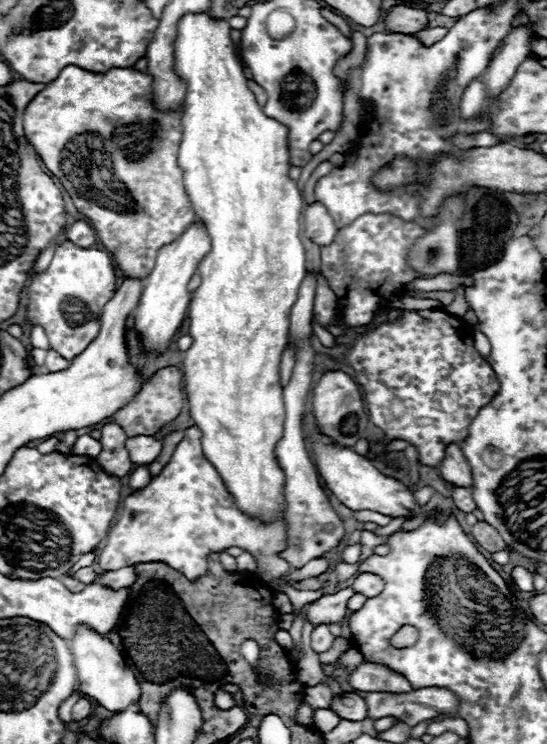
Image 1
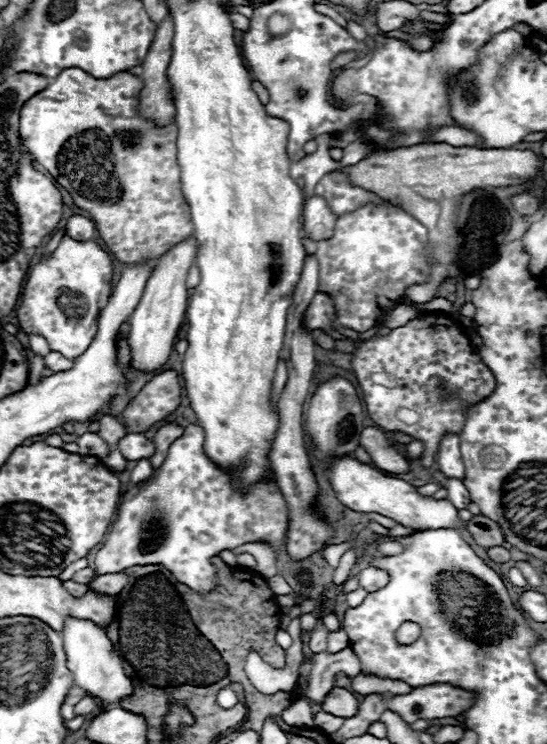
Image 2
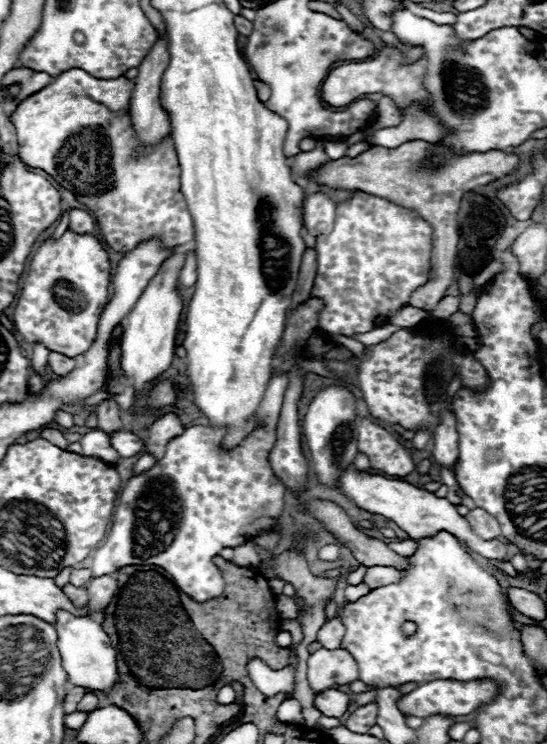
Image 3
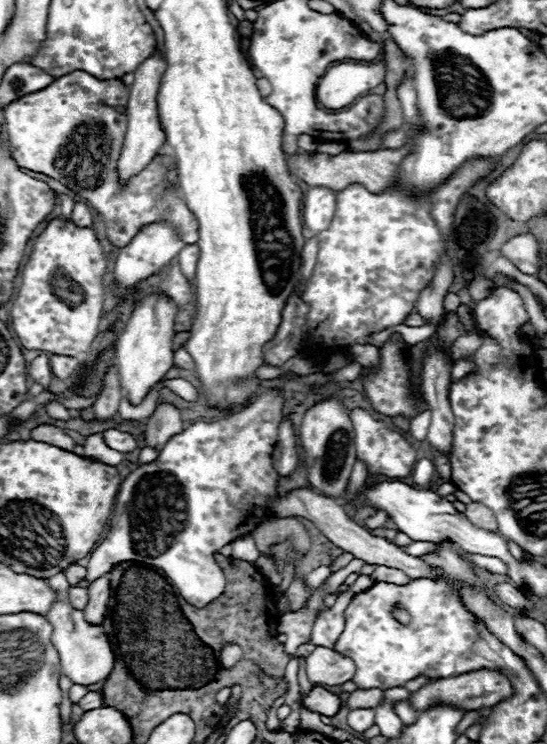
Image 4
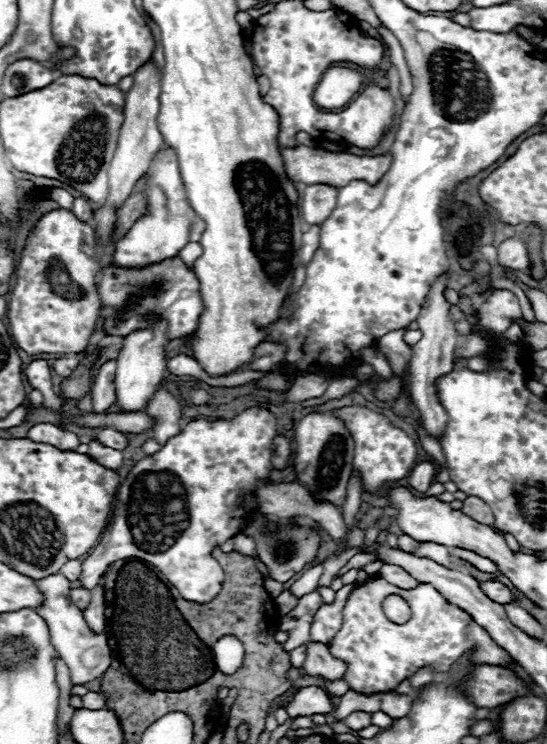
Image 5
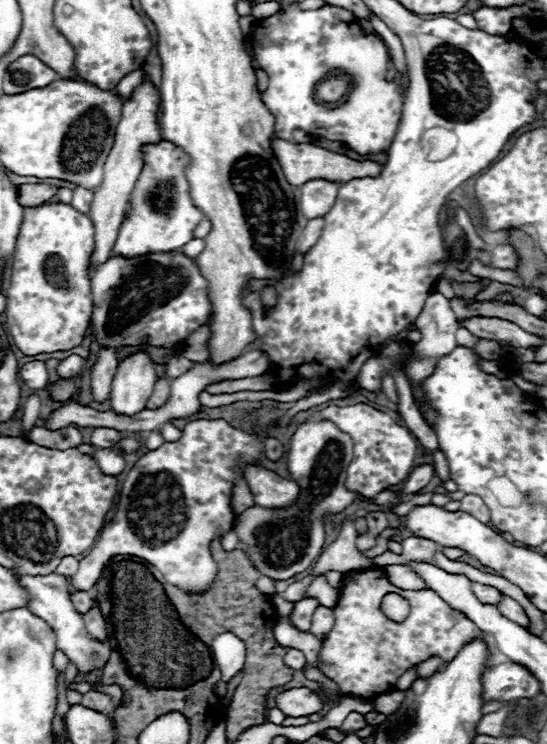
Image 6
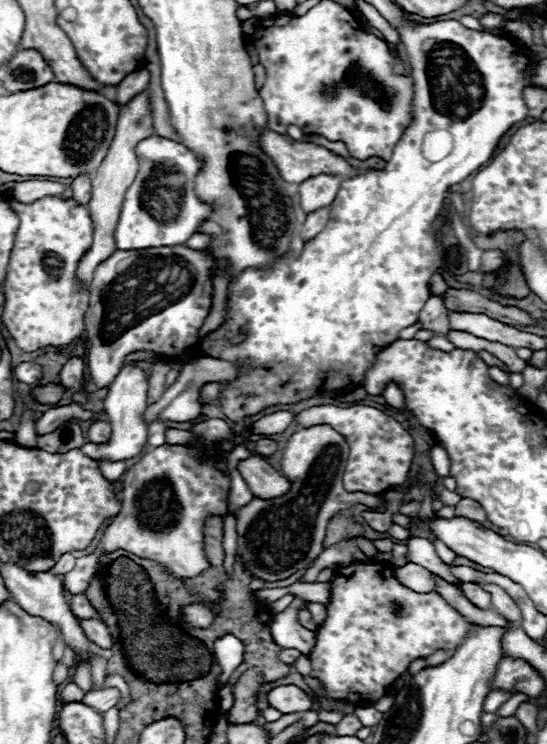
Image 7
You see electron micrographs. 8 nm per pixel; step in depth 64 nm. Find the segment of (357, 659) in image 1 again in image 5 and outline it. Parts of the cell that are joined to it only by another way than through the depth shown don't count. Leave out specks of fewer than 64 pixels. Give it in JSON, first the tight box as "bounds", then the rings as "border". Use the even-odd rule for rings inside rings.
{"bounds":[303,642,348,682],"border":[[[308,642],[305,645],[307,650],[303,668],[308,675],[314,676],[314,678],[320,676],[320,678],[326,678],[330,682],[342,679],[348,670],[348,664],[334,658],[326,644]]]}

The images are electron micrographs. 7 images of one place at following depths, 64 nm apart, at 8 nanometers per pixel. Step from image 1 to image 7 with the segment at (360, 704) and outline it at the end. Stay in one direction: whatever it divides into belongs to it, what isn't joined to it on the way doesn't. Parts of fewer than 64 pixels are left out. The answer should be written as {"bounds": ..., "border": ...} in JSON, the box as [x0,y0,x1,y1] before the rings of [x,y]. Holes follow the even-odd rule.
{"bounds":[268,686,314,714],"border":[[[280,686],[270,690],[268,702],[272,708],[276,708],[282,714],[306,712],[306,710],[312,710],[312,704],[314,704],[312,698],[298,686]]]}

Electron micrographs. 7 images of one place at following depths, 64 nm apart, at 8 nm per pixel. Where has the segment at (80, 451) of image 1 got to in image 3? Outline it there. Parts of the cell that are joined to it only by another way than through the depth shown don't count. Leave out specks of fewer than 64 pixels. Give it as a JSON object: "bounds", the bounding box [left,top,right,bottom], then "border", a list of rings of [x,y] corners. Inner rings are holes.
{"bounds":[82,430,120,462],"border":[[[92,430],[82,436],[82,456],[94,456],[102,462],[120,460],[120,454],[110,446],[110,438],[102,430]]]}

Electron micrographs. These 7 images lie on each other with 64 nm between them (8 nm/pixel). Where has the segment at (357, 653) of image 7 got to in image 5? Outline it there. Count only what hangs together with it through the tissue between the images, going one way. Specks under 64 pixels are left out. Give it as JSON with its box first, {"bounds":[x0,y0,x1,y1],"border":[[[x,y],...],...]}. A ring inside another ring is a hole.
{"bounds":[328,578,518,694],"border":[[[370,578],[350,594],[342,616],[342,628],[328,648],[334,652],[334,656],[350,664],[350,672],[346,672],[344,680],[352,690],[362,694],[390,692],[424,666],[430,666],[434,672],[448,672],[452,664],[470,648],[476,648],[472,654],[476,666],[490,664],[512,670],[518,668],[518,662],[504,648],[500,648],[482,626],[478,626],[464,610],[450,604],[432,584],[426,582],[420,582],[412,590],[404,590],[388,584],[382,578]],[[390,594],[402,596],[412,608],[412,618],[406,624],[396,624],[386,618],[382,602]]]}

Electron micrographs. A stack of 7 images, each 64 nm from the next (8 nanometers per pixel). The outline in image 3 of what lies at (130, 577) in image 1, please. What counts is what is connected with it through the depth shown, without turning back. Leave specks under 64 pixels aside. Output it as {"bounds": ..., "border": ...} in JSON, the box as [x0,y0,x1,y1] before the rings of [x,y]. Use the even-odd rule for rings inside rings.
{"bounds":[86,574,118,612],"border":[[[104,574],[100,578],[92,578],[90,584],[86,584],[86,590],[90,596],[90,608],[94,608],[96,612],[98,608],[110,604],[114,594],[118,592],[118,580],[112,574]]]}

